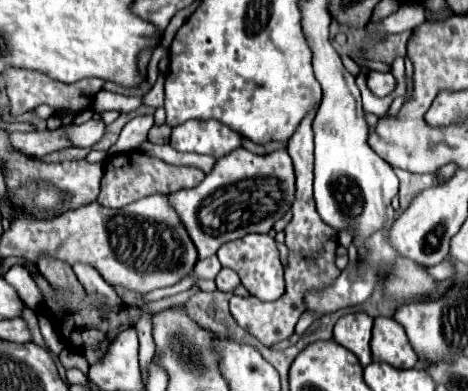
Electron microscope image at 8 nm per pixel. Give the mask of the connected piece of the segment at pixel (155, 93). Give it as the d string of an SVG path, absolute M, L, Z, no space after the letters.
M164 72L158 74L156 83L150 88L150 92L144 96L144 104L150 108L158 108L158 106L162 106L162 102L164 102Z

